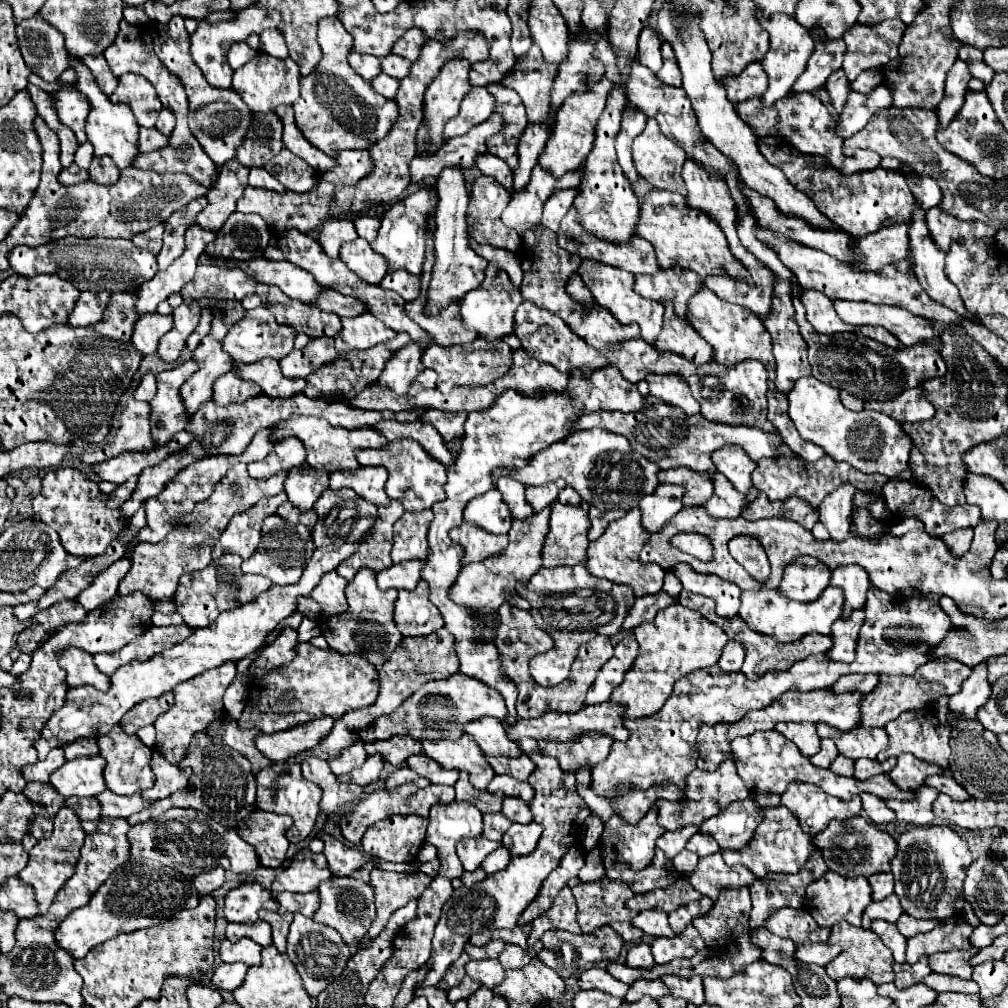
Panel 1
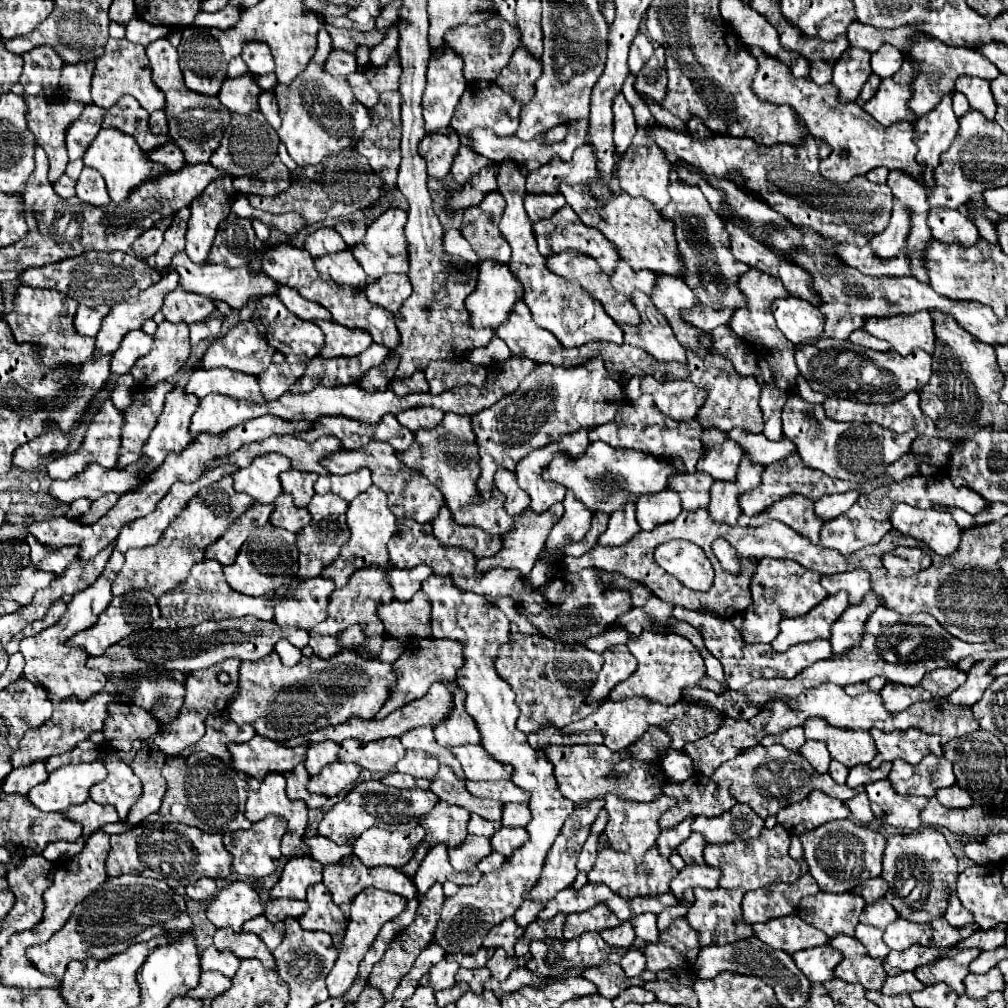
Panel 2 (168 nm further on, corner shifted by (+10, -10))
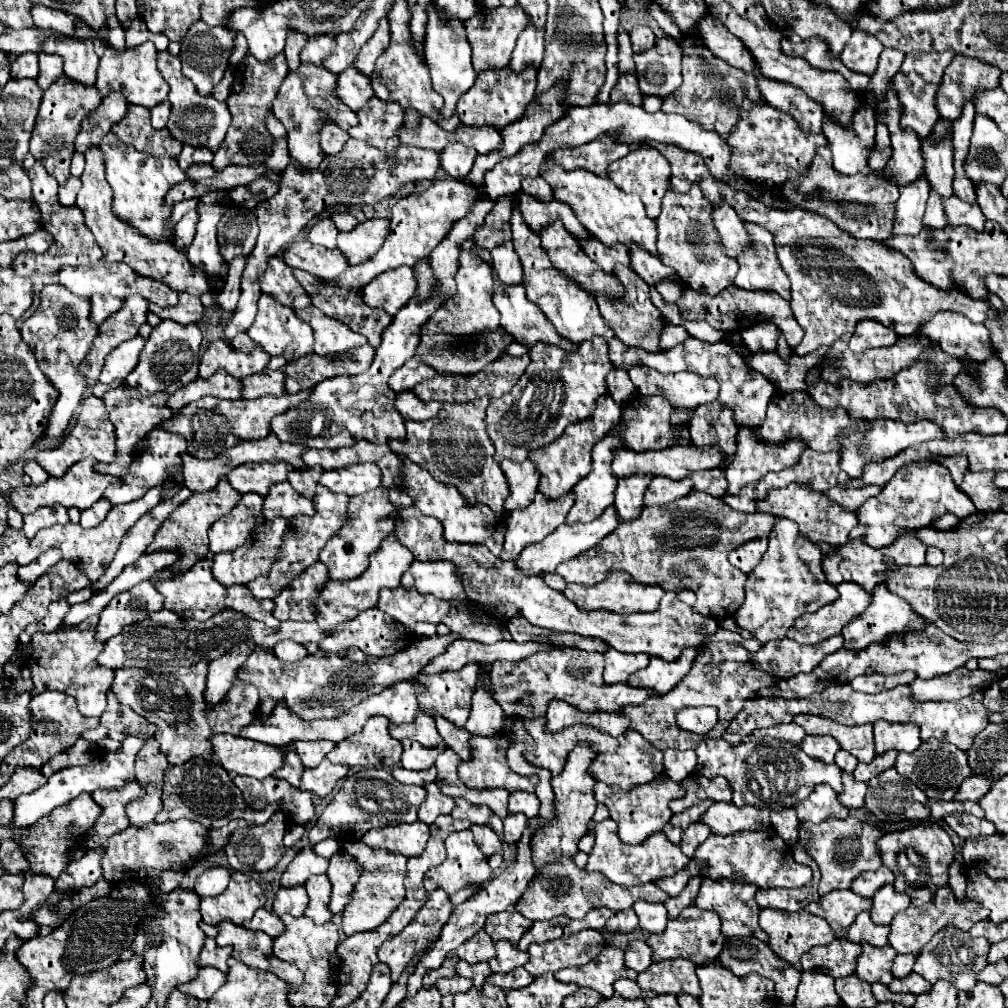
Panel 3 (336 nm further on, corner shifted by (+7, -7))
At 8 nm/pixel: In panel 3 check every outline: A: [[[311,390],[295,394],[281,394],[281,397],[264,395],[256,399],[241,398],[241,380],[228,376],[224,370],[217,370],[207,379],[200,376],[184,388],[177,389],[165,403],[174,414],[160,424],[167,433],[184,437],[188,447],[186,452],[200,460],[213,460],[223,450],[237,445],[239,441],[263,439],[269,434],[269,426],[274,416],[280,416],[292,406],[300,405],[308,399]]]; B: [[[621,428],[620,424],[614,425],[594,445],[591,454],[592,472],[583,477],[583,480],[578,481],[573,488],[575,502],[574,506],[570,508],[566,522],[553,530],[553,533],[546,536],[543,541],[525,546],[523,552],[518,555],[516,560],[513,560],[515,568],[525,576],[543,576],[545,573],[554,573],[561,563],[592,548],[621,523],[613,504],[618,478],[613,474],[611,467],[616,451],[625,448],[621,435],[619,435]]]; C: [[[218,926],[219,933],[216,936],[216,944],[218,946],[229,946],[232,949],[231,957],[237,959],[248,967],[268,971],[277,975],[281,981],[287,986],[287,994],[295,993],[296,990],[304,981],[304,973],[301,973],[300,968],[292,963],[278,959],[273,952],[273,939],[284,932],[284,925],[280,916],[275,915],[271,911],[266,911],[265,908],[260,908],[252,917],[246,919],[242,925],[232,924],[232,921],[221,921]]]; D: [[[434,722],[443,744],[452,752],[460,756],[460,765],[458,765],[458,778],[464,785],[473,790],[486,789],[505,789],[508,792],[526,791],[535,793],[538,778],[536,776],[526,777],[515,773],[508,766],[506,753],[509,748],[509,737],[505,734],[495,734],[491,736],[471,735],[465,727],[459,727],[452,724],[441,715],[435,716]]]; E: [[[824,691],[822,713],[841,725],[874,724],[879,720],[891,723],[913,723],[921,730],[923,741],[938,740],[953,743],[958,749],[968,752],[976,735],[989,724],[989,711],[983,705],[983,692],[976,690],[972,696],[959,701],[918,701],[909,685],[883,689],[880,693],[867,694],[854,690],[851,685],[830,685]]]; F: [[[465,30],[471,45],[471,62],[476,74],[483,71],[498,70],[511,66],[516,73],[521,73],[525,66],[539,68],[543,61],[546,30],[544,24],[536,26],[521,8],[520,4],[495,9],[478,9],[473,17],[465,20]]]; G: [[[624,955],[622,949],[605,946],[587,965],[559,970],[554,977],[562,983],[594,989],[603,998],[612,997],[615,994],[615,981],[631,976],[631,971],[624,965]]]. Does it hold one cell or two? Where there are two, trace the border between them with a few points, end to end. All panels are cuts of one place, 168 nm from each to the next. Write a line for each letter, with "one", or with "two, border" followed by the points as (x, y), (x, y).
A: two, border (240, 398), (225, 399), (207, 395), (186, 404), (174, 413)
B: two, border (613, 504), (610, 504), (599, 516), (586, 522), (566, 522)
C: two, border (242, 925), (252, 930), (263, 930), (273, 938)
D: two, border (471, 735), (468, 739), (470, 755), (467, 760), (461, 761)
E: one
F: two, border (529, 19), (528, 24), (515, 42), (509, 65)
G: one

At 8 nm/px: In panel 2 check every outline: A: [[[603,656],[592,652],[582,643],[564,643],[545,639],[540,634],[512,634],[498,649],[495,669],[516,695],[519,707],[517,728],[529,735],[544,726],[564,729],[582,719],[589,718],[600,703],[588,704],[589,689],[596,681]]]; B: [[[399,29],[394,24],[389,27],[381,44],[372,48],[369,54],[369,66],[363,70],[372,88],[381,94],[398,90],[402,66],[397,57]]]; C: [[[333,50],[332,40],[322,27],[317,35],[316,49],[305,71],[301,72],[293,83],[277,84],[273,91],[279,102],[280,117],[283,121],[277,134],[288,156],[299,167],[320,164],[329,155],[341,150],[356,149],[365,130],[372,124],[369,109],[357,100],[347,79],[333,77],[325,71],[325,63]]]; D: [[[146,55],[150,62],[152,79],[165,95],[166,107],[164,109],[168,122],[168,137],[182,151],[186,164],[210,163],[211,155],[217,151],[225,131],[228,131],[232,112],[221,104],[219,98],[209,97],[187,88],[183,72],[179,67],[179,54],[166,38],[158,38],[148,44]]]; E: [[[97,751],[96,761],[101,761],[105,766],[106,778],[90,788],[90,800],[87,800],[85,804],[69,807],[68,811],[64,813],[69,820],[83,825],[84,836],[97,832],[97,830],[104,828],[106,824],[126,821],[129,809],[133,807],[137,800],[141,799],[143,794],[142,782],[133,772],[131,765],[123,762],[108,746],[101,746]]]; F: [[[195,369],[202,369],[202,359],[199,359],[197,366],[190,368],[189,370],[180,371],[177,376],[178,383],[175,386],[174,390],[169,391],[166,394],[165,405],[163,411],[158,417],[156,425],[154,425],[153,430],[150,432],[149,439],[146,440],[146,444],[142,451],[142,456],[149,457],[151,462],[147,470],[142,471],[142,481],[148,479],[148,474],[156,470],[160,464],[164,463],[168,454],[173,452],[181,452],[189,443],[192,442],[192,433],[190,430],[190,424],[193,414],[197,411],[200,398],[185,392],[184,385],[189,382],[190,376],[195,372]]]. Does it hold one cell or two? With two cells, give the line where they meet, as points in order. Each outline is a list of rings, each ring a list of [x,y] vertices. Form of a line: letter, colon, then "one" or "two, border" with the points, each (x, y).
A: one
B: two, border (396, 56), (379, 66), (369, 66)
C: one
D: one
E: two, border (90, 800), (93, 799), (102, 804), (110, 803), (116, 810), (120, 820)
F: one

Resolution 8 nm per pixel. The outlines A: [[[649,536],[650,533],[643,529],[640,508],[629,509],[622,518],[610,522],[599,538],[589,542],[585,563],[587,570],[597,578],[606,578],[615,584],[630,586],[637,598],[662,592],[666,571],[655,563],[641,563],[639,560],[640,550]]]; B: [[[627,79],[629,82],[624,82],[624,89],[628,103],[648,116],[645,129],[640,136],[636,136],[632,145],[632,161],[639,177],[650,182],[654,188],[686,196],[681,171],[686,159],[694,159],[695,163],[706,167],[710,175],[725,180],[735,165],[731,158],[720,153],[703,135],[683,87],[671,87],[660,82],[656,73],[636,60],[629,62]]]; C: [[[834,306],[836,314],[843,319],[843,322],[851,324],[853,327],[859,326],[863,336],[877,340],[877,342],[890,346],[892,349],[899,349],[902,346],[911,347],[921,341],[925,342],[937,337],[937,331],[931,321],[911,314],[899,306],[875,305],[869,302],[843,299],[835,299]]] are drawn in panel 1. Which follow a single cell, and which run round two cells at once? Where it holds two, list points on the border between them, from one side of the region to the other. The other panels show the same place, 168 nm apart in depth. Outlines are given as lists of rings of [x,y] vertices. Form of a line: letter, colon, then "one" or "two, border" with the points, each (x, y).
A: one
B: two, border (648, 118), (653, 118), (660, 131), (678, 144), (686, 158)
C: two, border (859, 326), (865, 324), (881, 325), (890, 331), (903, 345)

